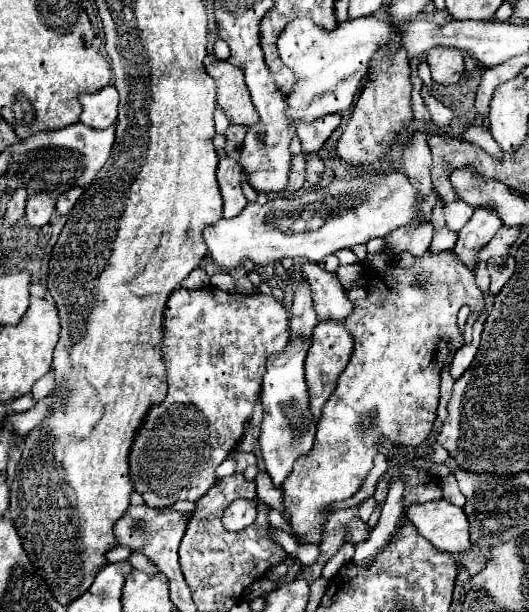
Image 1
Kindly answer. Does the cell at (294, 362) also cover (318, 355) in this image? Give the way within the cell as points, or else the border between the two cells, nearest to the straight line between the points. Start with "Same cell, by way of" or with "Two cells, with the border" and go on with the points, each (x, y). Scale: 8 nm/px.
Two cells, with the border (309, 338), (310, 343), (308, 344), (308, 352), (305, 358), (305, 380), (307, 381), (310, 396), (311, 418), (313, 418), (313, 420), (316, 422)

